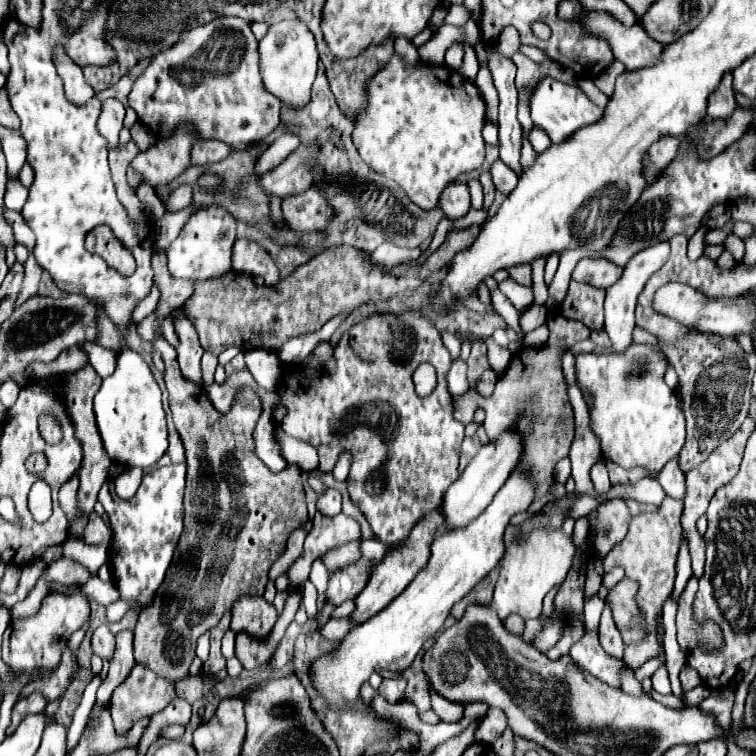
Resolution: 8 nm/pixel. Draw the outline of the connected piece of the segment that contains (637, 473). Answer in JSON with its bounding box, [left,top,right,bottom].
[601,455,648,485]

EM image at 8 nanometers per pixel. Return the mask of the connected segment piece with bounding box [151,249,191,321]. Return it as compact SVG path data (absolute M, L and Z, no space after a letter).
M157 249L153 253L151 267L155 271L153 283L157 285L157 289L161 293L155 313L157 313L157 321L163 321L165 317L171 315L173 309L177 309L179 305L183 305L183 301L187 301L187 297L191 295L191 283L171 277L171 273L167 269L167 255L161 249Z

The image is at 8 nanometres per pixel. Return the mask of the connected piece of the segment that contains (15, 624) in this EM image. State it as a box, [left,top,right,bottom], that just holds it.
[3,593,89,679]

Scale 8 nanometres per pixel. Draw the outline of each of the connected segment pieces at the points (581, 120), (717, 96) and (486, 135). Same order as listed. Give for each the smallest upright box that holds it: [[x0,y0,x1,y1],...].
[[529,77,603,143],[707,73,737,119],[483,119,499,147]]

